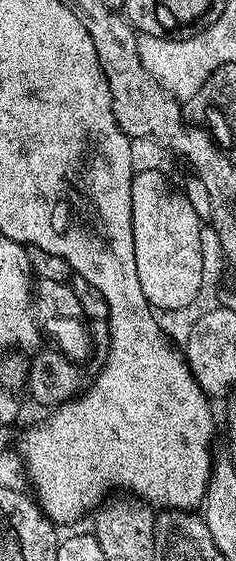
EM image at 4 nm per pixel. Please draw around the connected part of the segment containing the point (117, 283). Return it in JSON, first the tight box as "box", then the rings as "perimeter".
{"box":[16,244,214,525],"perimeter":[[[74,244],[70,252],[65,253],[66,261],[70,263],[71,269],[78,274],[88,274],[88,279],[100,294],[104,294],[104,302],[108,302],[110,311],[110,346],[105,349],[104,356],[106,361],[102,364],[102,369],[94,376],[94,381],[89,381],[88,386],[83,387],[74,399],[69,400],[66,404],[61,404],[49,413],[50,416],[43,422],[39,428],[30,428],[18,440],[16,451],[22,457],[22,466],[26,474],[27,481],[34,484],[33,495],[36,497],[36,503],[41,508],[42,513],[55,525],[70,524],[73,520],[78,520],[82,515],[93,513],[95,509],[103,503],[102,500],[109,492],[114,492],[119,488],[122,492],[130,492],[131,497],[137,498],[141,503],[149,505],[155,510],[169,510],[172,512],[188,512],[197,509],[202,501],[206,498],[206,488],[210,484],[210,469],[212,467],[212,455],[210,456],[210,439],[214,436],[214,416],[210,413],[211,401],[208,399],[201,386],[196,382],[192,370],[188,366],[185,355],[178,352],[170,345],[168,337],[162,333],[162,328],[158,325],[155,313],[150,307],[150,303],[144,298],[144,290],[140,290],[140,278],[133,274],[122,276],[122,256],[114,252],[109,256],[108,253],[102,252],[98,244],[89,248],[86,244]]]}

